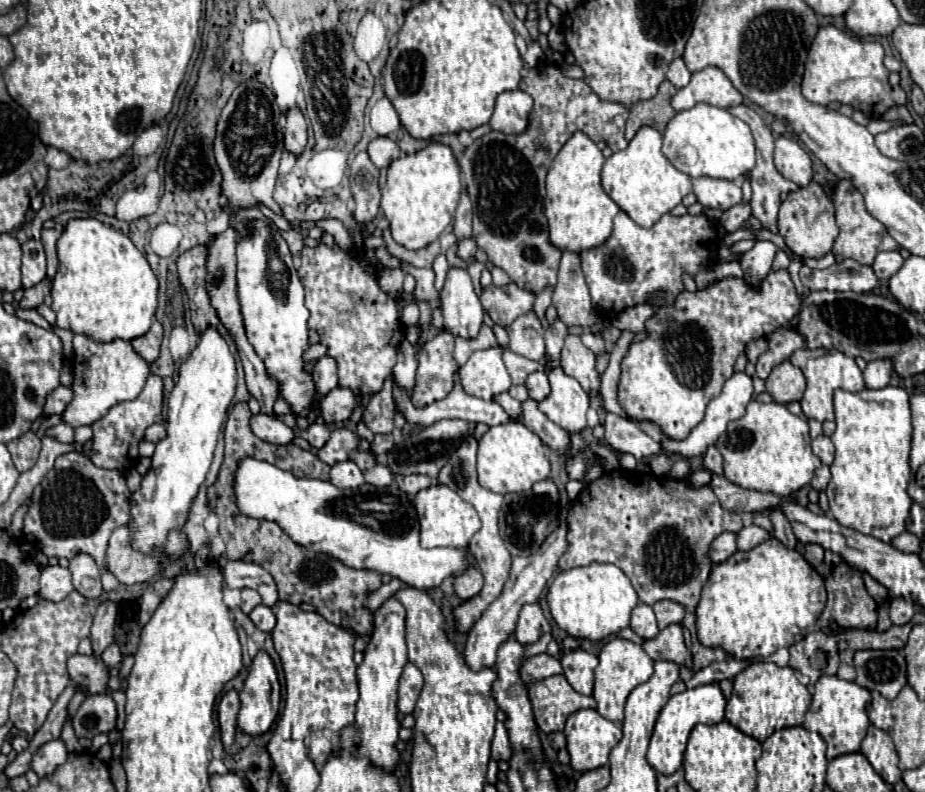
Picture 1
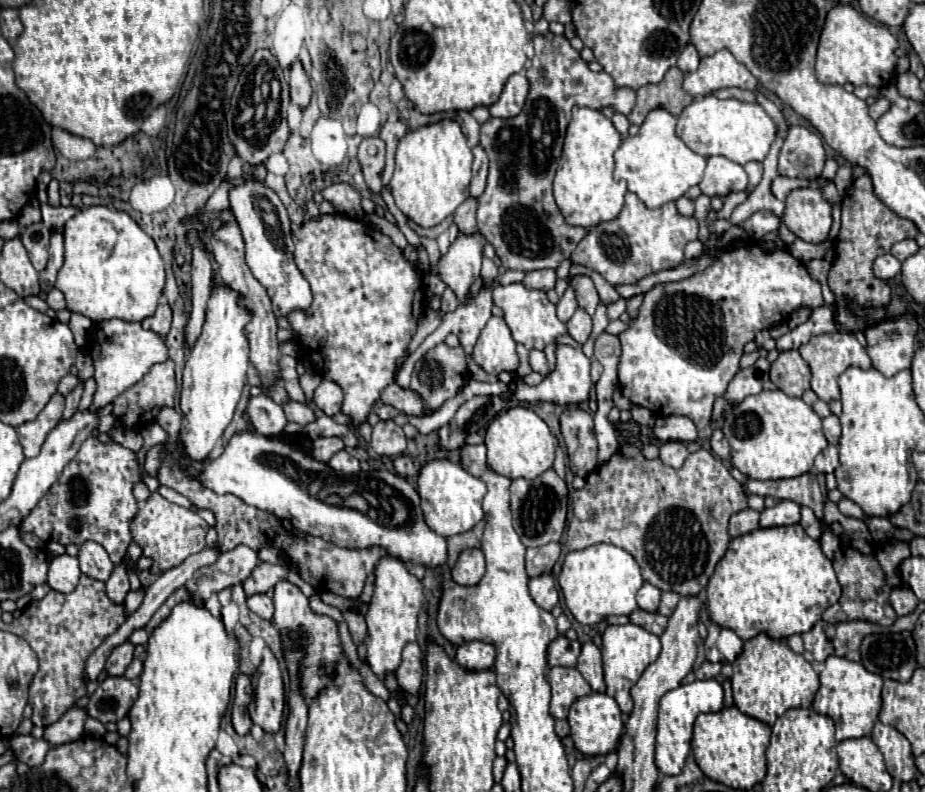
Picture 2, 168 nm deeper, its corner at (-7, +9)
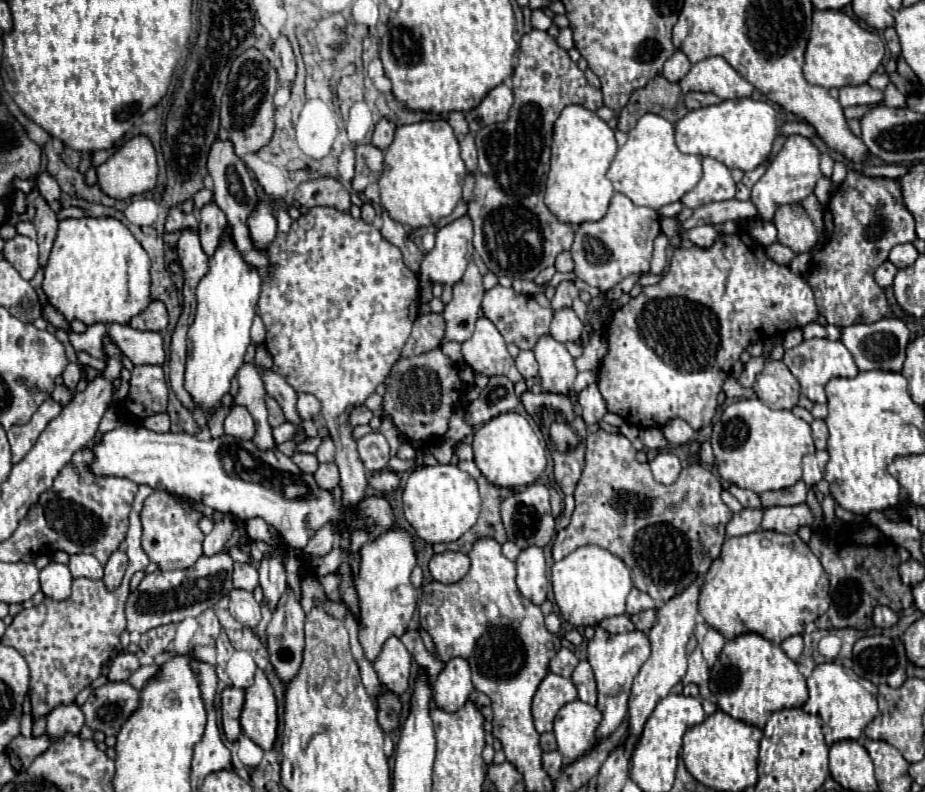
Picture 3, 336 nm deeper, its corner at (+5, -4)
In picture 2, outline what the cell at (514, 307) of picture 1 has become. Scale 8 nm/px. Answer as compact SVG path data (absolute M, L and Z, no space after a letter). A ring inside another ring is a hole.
M534 270L534 272L528 272L522 282L524 282L526 288L550 290L550 288L554 288L554 282L556 282L556 270Z

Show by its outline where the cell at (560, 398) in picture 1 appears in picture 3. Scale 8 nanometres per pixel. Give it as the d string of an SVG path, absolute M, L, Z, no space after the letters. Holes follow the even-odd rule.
M548 335L540 337L538 345L534 347L534 355L540 365L542 391L570 395L576 379L576 367L564 343L558 343Z

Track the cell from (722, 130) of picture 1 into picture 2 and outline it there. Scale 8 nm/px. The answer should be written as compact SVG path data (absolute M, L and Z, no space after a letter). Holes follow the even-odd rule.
M704 96L694 100L678 116L678 136L702 156L726 156L738 164L750 160L762 162L776 138L776 124L766 114L758 102L740 102L740 100L720 100L716 96Z

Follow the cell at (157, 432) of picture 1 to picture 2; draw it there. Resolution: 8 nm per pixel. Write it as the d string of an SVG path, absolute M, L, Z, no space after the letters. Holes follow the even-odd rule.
M162 408L162 412L156 416L156 420L168 432L168 436L172 436L172 438L178 436L182 416L180 416L180 412L176 408Z

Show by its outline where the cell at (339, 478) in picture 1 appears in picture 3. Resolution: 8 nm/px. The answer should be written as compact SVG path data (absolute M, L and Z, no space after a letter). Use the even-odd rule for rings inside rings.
M322 463L320 467L318 467L318 471L314 473L314 477L316 477L316 481L318 481L318 485L322 487L322 489L334 489L338 483L340 483L340 475L338 475L338 467L336 467L336 463Z

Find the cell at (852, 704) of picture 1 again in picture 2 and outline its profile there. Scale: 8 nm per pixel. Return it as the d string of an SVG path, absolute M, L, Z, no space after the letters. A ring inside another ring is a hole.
M828 656L824 662L824 670L820 672L820 690L812 702L812 708L820 714L834 718L836 722L836 740L846 738L862 738L870 736L874 722L878 720L878 712L882 706L882 676L866 672L860 662L852 662L840 656Z

